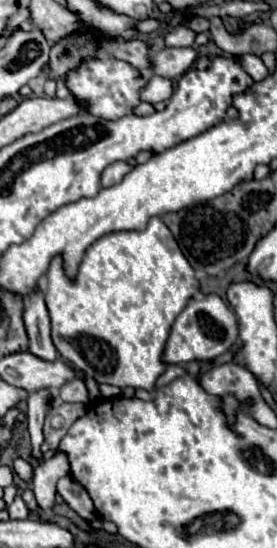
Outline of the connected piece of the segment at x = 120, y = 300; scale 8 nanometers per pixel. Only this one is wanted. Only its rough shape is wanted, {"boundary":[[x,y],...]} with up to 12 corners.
{"boundary":[[170,230],[112,232],[46,276],[52,342],[152,390],[200,290]]}

